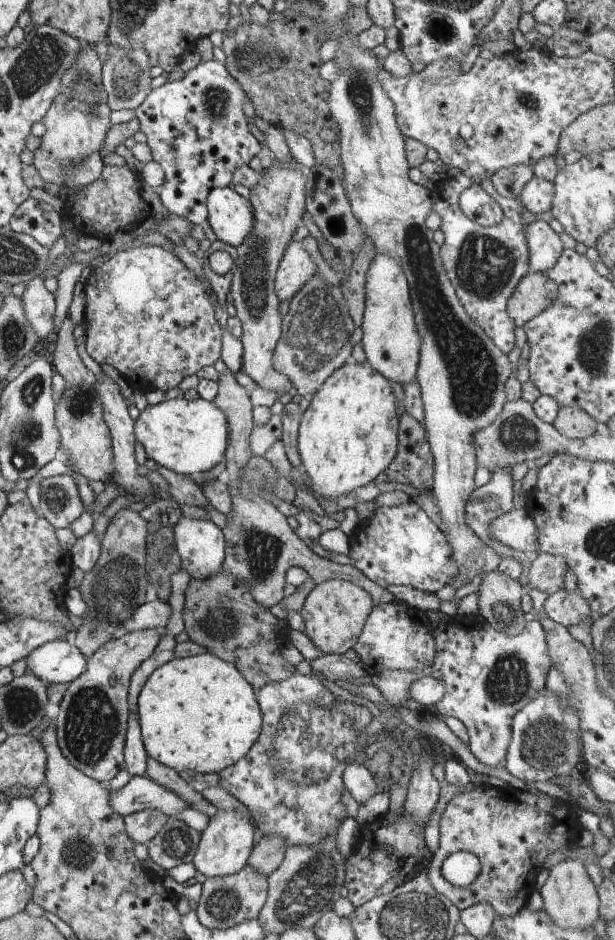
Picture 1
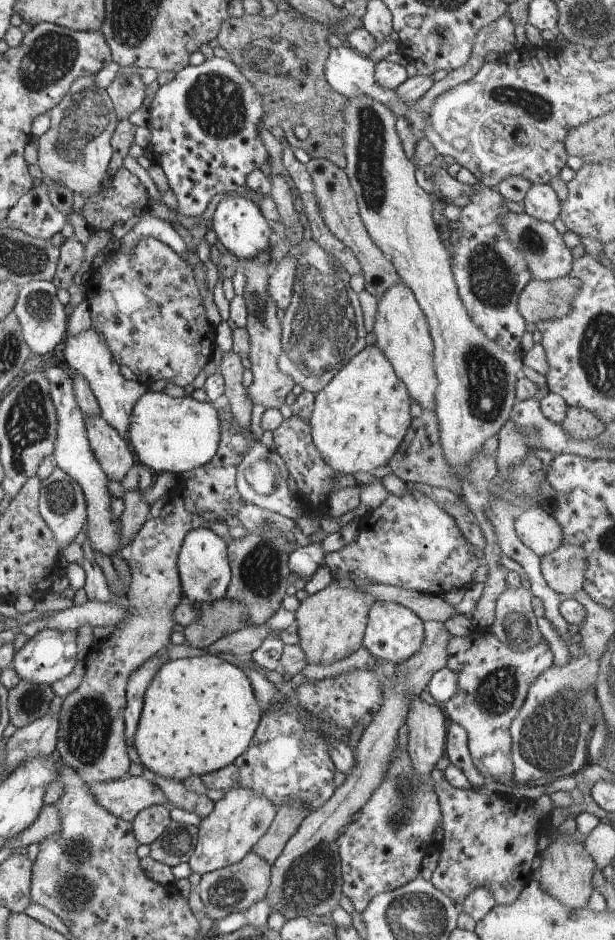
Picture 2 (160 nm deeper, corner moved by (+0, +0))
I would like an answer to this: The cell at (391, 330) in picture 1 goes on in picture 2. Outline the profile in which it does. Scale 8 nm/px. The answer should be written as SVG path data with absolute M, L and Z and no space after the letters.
M403 281L386 288L384 296L378 298L373 332L376 348L386 356L410 398L422 409L433 411L438 380L432 366L432 340L426 318L411 289Z

